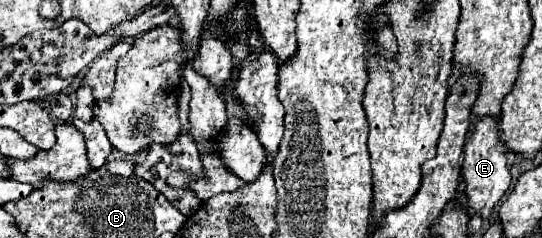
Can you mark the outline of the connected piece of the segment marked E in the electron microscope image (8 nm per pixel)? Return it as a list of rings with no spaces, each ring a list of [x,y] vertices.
[[[482,119],[476,123],[476,127],[472,129],[466,147],[464,147],[464,181],[466,181],[466,195],[470,201],[470,207],[482,215],[484,219],[488,219],[494,211],[494,207],[500,203],[500,199],[506,195],[508,187],[510,187],[510,171],[506,165],[506,157],[504,157],[504,145],[498,137],[498,125],[494,119]]]

